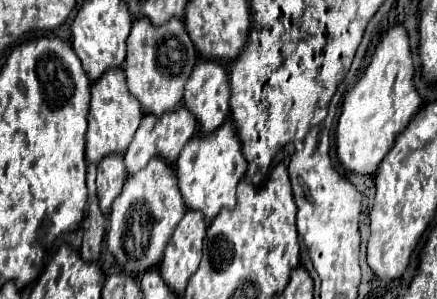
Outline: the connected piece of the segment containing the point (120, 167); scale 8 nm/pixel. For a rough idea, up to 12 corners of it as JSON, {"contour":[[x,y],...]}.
{"contour":[[124,157],[98,163],[96,193],[104,215],[126,179]]}

